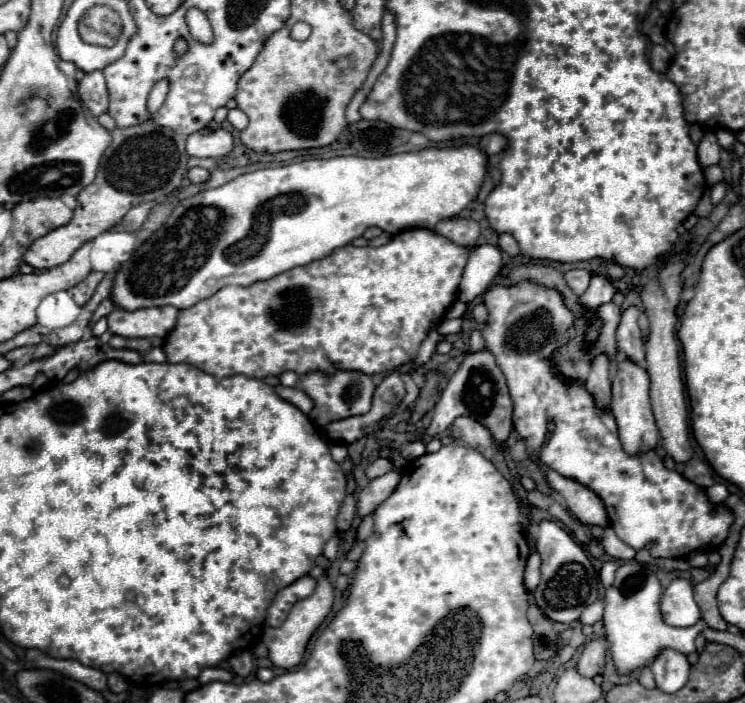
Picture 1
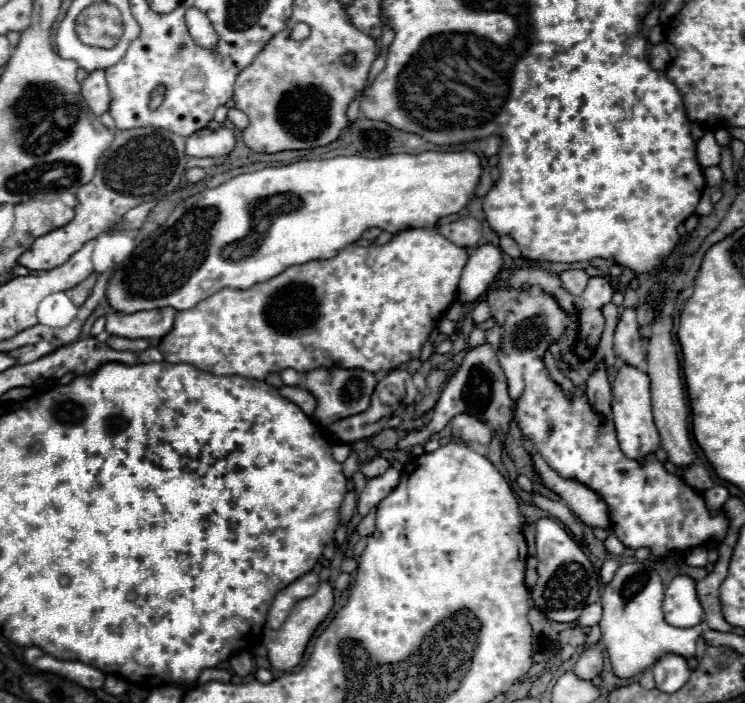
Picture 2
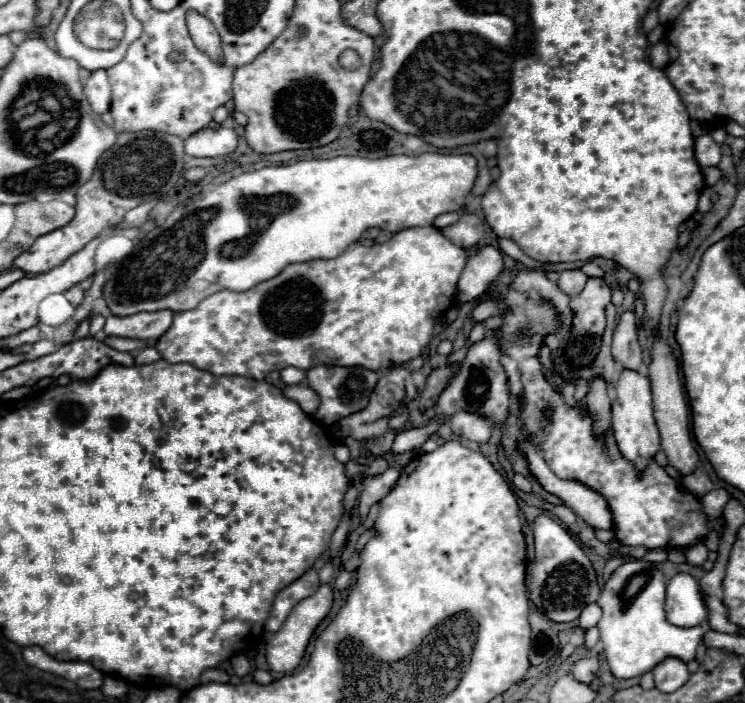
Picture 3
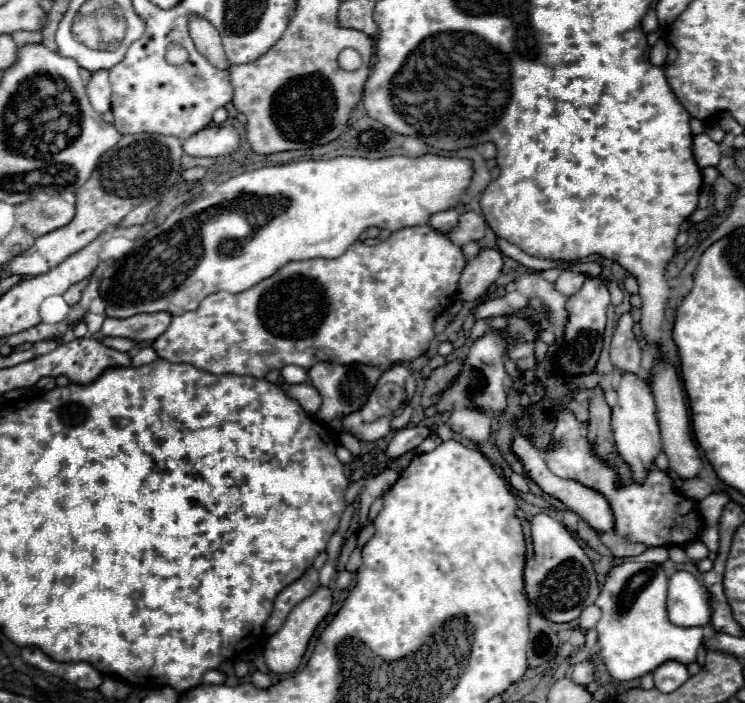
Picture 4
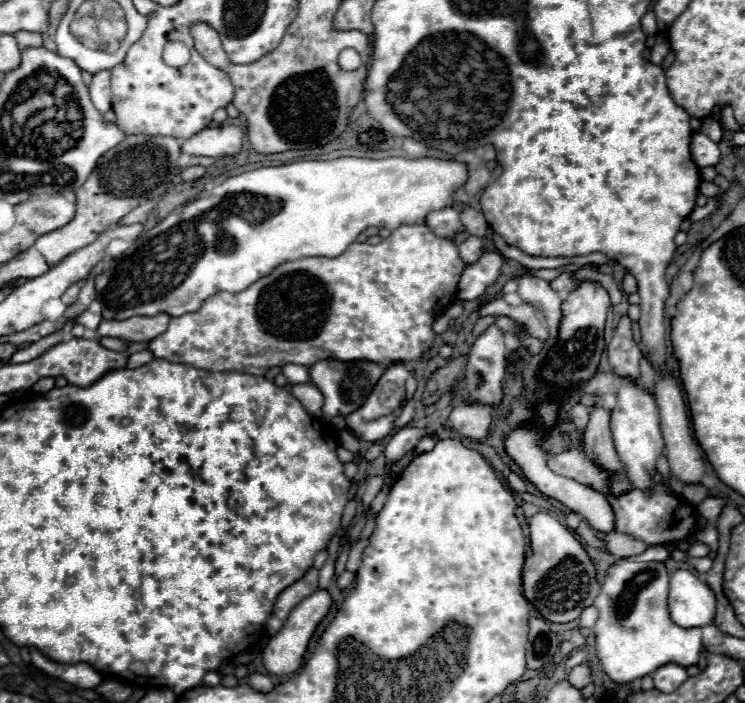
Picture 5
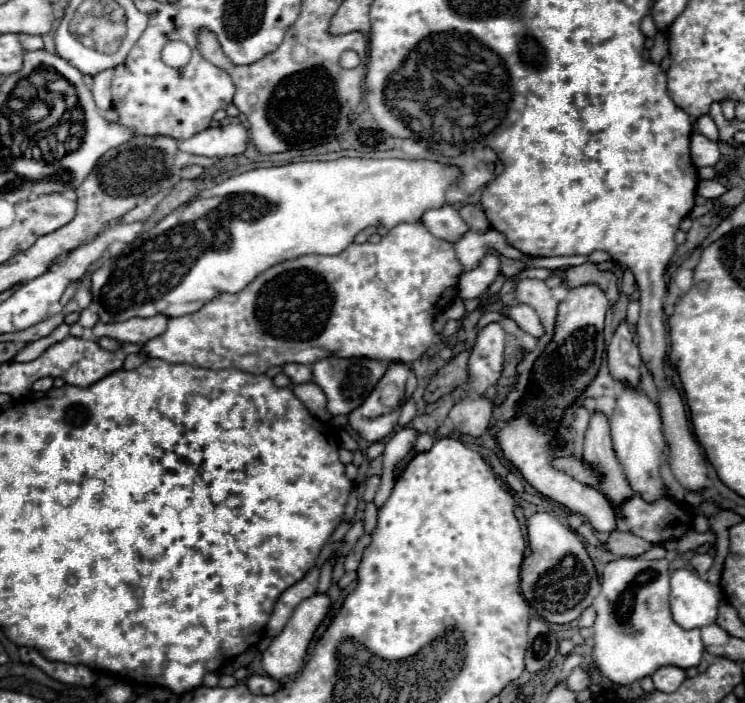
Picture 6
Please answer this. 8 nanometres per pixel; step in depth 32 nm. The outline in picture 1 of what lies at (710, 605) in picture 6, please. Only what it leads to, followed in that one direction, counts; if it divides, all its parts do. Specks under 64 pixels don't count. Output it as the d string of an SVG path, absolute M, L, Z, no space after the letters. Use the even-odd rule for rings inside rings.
M676 578L662 594L660 600L662 618L668 626L694 626L700 620L700 608L692 596L692 584L684 578Z

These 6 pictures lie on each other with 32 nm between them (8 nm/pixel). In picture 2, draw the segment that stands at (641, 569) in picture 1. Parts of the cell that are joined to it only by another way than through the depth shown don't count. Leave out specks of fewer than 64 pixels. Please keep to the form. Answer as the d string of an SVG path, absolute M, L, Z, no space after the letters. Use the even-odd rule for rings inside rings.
M640 562L622 564L616 570L614 580L604 588L604 594L600 598L604 606L600 628L602 628L602 642L606 646L616 676L632 678L634 674L652 666L666 652L674 652L684 658L690 658L694 654L696 638L706 630L706 624L700 622L686 630L666 624L662 614L662 598L664 598L664 586L660 576L650 564Z

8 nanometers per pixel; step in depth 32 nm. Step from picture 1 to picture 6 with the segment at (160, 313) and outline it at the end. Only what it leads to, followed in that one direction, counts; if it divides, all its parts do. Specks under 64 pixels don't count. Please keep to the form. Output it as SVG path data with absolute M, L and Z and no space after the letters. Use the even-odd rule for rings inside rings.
M158 314L154 318L130 318L128 322L112 322L112 324L98 322L92 328L92 332L96 338L106 336L118 342L146 344L148 340L160 336L166 330L166 326L168 326L168 318L164 314Z

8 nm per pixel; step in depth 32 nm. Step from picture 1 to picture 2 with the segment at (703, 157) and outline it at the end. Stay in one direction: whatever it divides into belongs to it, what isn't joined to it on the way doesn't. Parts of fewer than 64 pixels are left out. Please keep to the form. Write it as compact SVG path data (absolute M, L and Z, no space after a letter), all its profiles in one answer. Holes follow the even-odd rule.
M706 132L698 142L696 142L696 156L702 168L716 166L720 162L720 146L714 138L712 132Z

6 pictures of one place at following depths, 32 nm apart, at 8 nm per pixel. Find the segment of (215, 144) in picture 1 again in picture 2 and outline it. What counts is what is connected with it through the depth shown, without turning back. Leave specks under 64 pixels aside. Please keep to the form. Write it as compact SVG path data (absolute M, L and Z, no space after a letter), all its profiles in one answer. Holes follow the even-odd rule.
M218 128L214 132L202 130L202 132L192 134L186 140L186 154L188 156L198 156L198 158L204 158L204 156L218 158L218 156L230 154L234 144L236 144L234 134L228 128Z

